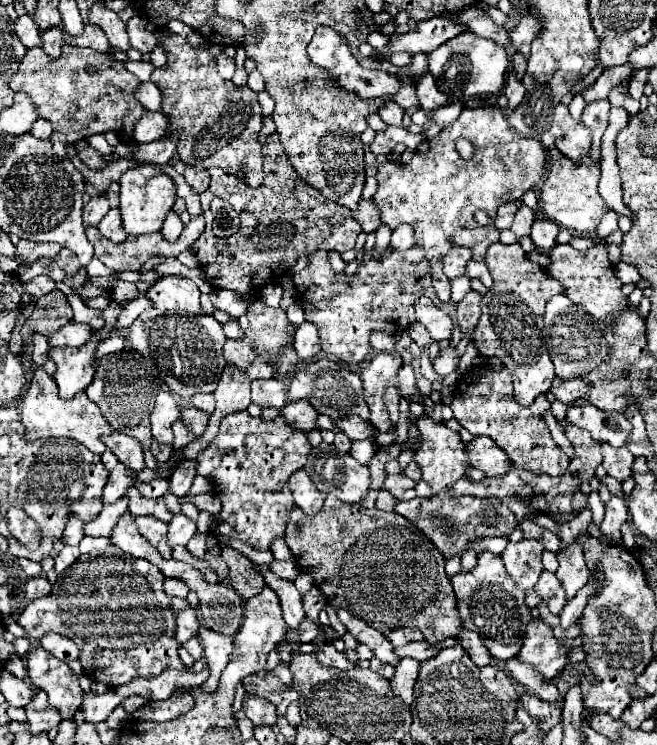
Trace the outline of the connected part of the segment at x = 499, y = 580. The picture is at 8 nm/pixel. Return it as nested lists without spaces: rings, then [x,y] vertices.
[[[481,552],[477,556],[477,566],[469,572],[461,570],[451,578],[455,596],[457,596],[457,610],[465,628],[477,632],[491,652],[495,660],[509,660],[519,652],[523,644],[523,634],[527,624],[531,622],[531,610],[525,604],[525,594],[515,588],[513,578],[507,574],[501,556],[493,552]]]

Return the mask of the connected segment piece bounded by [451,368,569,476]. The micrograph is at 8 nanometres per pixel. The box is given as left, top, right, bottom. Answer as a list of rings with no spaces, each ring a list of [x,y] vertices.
[[[503,368],[501,372],[487,370],[487,382],[481,380],[473,380],[467,384],[463,382],[451,400],[451,410],[455,414],[455,420],[473,436],[485,434],[493,438],[493,442],[513,460],[513,464],[523,470],[557,476],[557,474],[565,474],[569,466],[569,458],[555,444],[555,440],[549,434],[549,428],[541,420],[541,414],[549,408],[551,404],[545,396],[539,396],[529,408],[519,406],[513,398],[513,384],[507,368]]]

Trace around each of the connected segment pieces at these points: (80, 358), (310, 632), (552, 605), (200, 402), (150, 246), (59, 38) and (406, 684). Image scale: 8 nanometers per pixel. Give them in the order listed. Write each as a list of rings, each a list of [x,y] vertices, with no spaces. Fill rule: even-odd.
[[[112,300],[102,311],[105,325],[103,328],[95,330],[93,338],[89,342],[85,342],[83,346],[51,348],[49,356],[57,364],[57,372],[53,374],[53,378],[59,386],[59,396],[63,400],[73,398],[77,392],[83,392],[91,384],[91,380],[95,376],[95,368],[97,368],[95,350],[107,338],[107,334],[114,327],[118,315],[125,306],[126,304],[118,304]]]
[[[303,620],[303,622],[299,624],[299,628],[297,628],[297,636],[299,636],[299,640],[301,640],[301,642],[313,642],[313,640],[315,640],[317,630],[319,630],[319,626],[315,626],[313,622]]]
[[[543,572],[537,586],[535,586],[535,592],[539,594],[541,602],[547,604],[549,612],[551,614],[559,614],[561,608],[565,606],[565,594],[563,594],[563,588],[559,586],[559,580],[555,574],[551,572]]]
[[[199,393],[191,402],[193,402],[195,408],[199,408],[199,410],[203,410],[203,412],[207,412],[207,414],[211,414],[213,408],[215,408],[215,400],[213,400],[211,394]]]
[[[95,226],[87,228],[87,238],[95,246],[95,258],[99,258],[107,268],[111,270],[139,270],[147,256],[153,252],[181,252],[189,248],[199,236],[199,230],[195,230],[189,240],[183,240],[183,236],[177,242],[165,242],[161,234],[151,236],[127,236],[127,240],[119,246],[107,242]]]
[[[59,26],[49,28],[43,32],[43,50],[51,56],[51,58],[59,58],[61,54],[61,46],[63,46],[63,30]]]
[[[403,658],[399,662],[399,666],[395,668],[395,674],[391,678],[391,688],[393,692],[405,702],[409,704],[409,700],[413,700],[413,684],[419,672],[419,660],[413,658]]]

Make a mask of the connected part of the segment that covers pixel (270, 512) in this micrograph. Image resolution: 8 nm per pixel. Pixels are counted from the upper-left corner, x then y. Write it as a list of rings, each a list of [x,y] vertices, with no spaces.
[[[247,410],[227,414],[221,420],[221,428],[215,440],[197,458],[197,474],[215,478],[215,494],[221,498],[223,504],[221,512],[211,518],[211,532],[215,536],[223,534],[229,538],[239,538],[255,550],[269,550],[269,544],[275,538],[283,536],[287,514],[295,504],[287,480],[295,470],[301,470],[305,466],[309,452],[311,444],[307,436],[301,432],[291,432],[291,428],[285,424],[281,416],[275,418],[273,422],[263,422],[261,418],[253,418]]]

